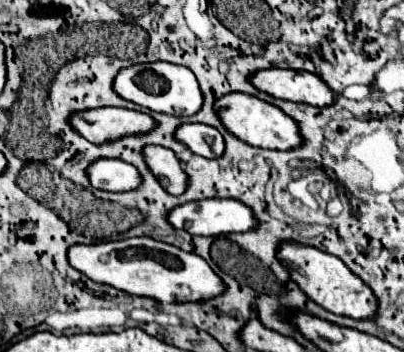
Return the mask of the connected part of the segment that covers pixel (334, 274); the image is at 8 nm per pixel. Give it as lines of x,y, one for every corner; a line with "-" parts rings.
281,241
275,249
275,255
283,263
283,267
287,267
291,281
297,283
299,289
317,305
337,315
347,315
353,319
367,319
375,315
377,299
373,297
373,291
335,255
329,255
325,251
319,251
317,247
303,245
297,241

